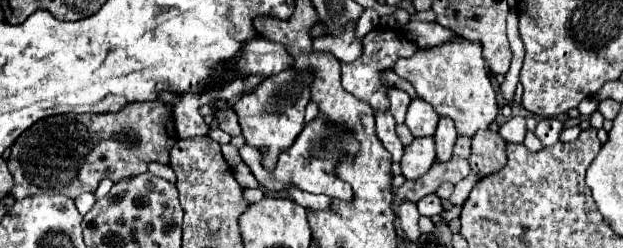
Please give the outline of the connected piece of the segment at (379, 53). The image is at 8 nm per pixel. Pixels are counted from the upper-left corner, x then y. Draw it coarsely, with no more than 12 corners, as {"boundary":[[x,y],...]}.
{"boundary":[[375,27],[363,57],[343,65],[344,89],[373,109],[387,109],[381,69],[411,57],[403,31]]}

